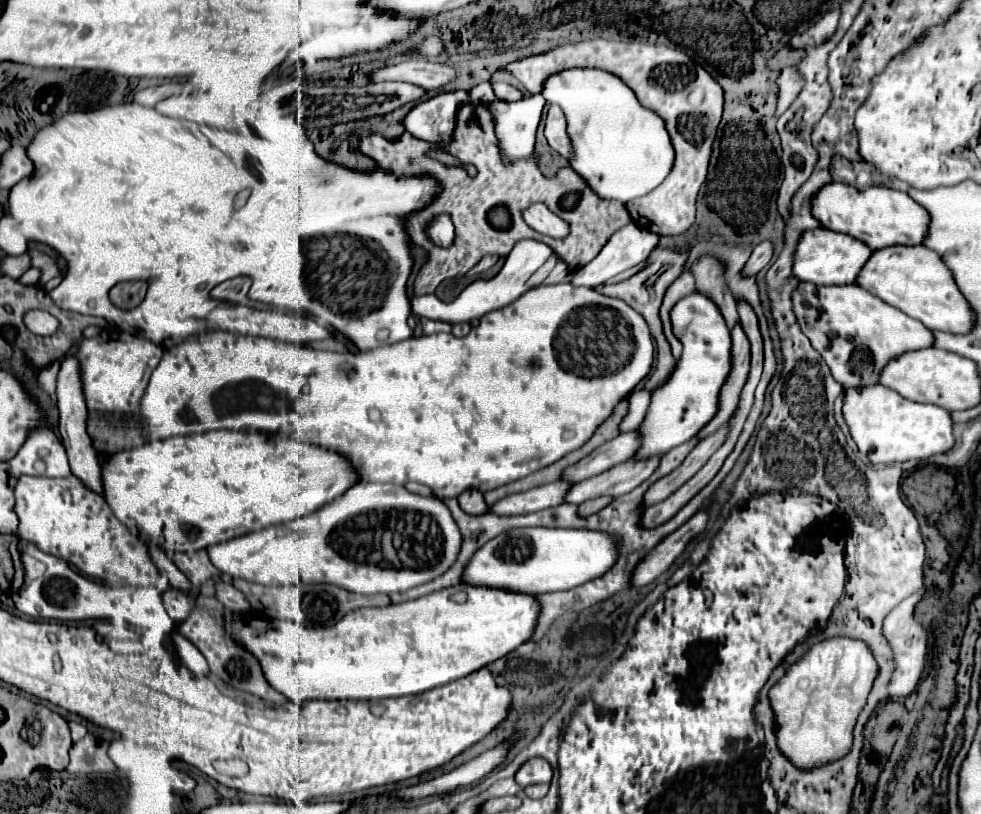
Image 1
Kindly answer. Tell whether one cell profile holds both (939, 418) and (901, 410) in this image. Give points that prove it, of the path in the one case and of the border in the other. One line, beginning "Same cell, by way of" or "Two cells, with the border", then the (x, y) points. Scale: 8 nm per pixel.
Same cell, by way of (909, 410)

